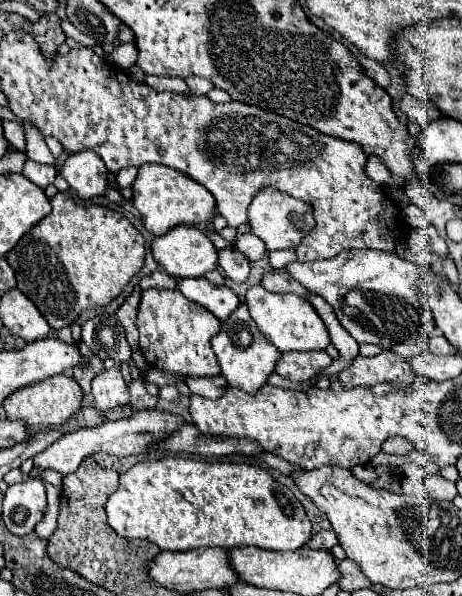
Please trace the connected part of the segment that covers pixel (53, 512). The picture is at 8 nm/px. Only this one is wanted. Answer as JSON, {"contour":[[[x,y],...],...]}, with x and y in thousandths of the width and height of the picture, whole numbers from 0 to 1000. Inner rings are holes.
{"contour":[[[93,809],[102,819],[102,859],[97,869],[76,883],[76,893],[89,903],[106,903],[106,896],[119,889],[123,883],[123,869],[128,869],[128,819]]]}

